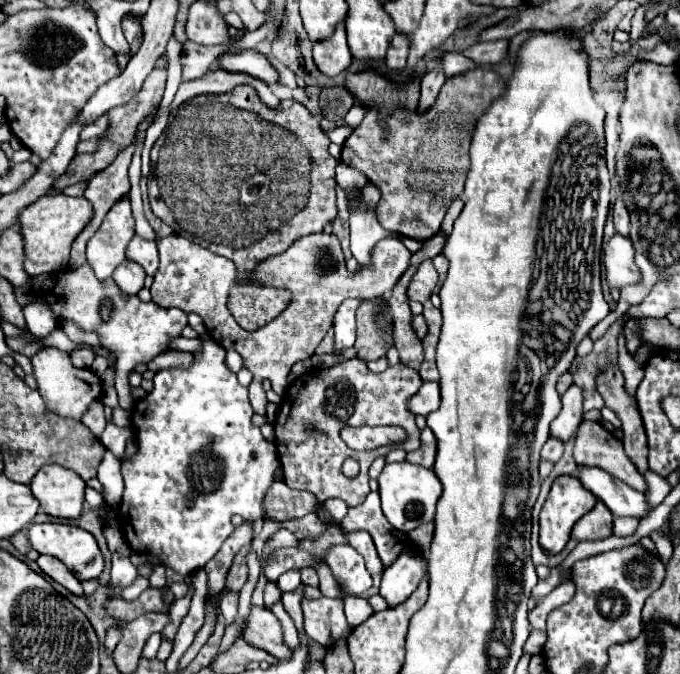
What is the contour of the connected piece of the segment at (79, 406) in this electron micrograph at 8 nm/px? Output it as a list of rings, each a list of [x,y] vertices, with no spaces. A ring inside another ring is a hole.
[[[43,348],[37,352],[37,356],[31,358],[35,368],[35,378],[39,384],[39,394],[43,396],[47,408],[63,418],[75,418],[79,420],[87,406],[101,396],[101,380],[95,372],[87,368],[75,368],[71,364],[71,358],[67,352],[61,352],[57,348]]]

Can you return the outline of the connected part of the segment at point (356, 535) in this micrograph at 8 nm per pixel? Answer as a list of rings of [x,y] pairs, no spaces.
[[[357,530],[357,532],[343,532],[347,542],[365,558],[365,564],[367,564],[367,570],[371,574],[381,574],[383,572],[383,564],[377,556],[377,550],[373,548],[373,540],[369,536],[369,532],[365,530]]]

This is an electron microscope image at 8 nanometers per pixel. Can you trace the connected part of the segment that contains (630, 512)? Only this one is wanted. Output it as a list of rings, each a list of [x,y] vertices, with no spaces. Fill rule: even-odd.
[[[579,468],[581,484],[591,490],[615,516],[631,516],[643,520],[651,508],[645,494],[633,490],[625,482],[601,472],[599,468]]]

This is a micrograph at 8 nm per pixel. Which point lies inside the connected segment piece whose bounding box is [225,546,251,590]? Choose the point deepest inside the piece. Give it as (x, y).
(238, 575)

